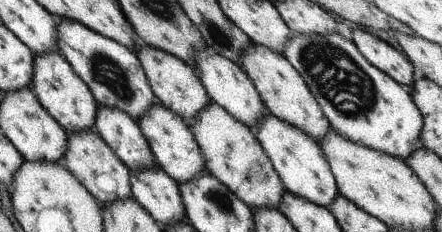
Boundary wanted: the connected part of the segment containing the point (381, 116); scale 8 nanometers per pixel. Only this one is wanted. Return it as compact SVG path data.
M339 34L291 35L282 56L295 68L333 132L355 144L405 160L420 145L423 120L407 88L371 66L352 42Z

